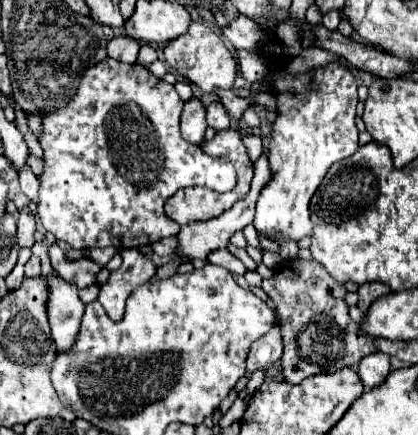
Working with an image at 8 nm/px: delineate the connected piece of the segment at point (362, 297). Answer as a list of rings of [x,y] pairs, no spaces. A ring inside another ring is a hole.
[[[383,282],[361,284],[361,286],[359,286],[359,290],[357,290],[357,294],[359,294],[357,308],[359,308],[361,312],[365,312],[365,310],[371,306],[371,302],[375,302],[379,296],[385,296],[385,294],[389,294],[389,292],[391,292],[391,290],[389,290]]]

